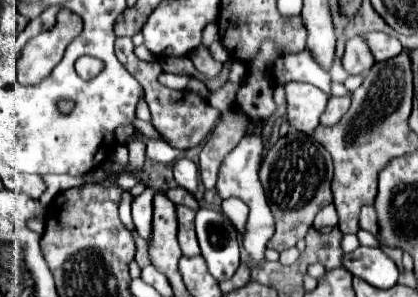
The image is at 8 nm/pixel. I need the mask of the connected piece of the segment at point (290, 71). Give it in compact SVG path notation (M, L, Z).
M306 51L281 56L275 63L272 73L280 85L285 85L291 81L312 83L312 85L320 87L324 93L328 93L328 97L332 97L330 75L324 69L320 71L316 67L314 59Z

